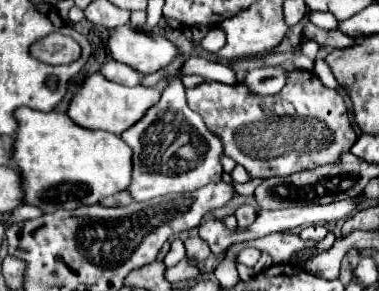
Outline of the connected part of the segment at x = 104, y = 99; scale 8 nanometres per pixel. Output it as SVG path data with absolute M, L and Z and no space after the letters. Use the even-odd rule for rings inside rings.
M94 73L90 77L86 77L82 91L72 99L70 107L68 107L68 115L82 127L86 129L102 129L102 131L110 131L110 133L124 133L126 129L130 129L134 123L138 123L146 111L150 107L154 107L162 95L162 89L166 89L166 79L158 81L158 85L154 87L126 87L114 81L108 81L102 73Z

